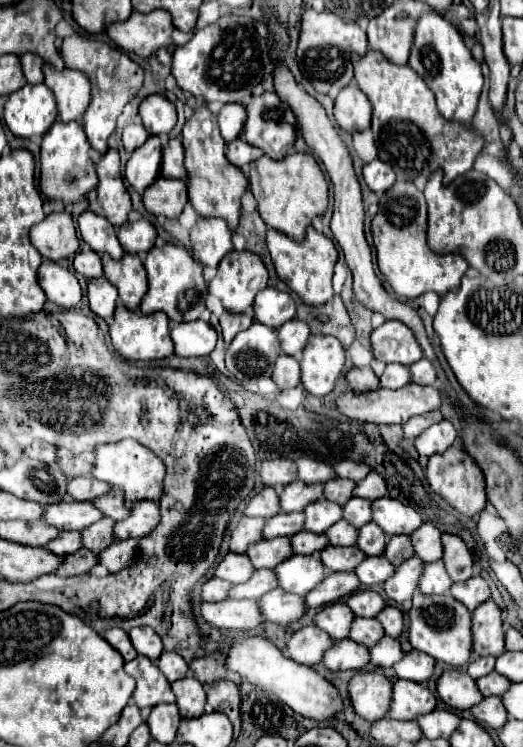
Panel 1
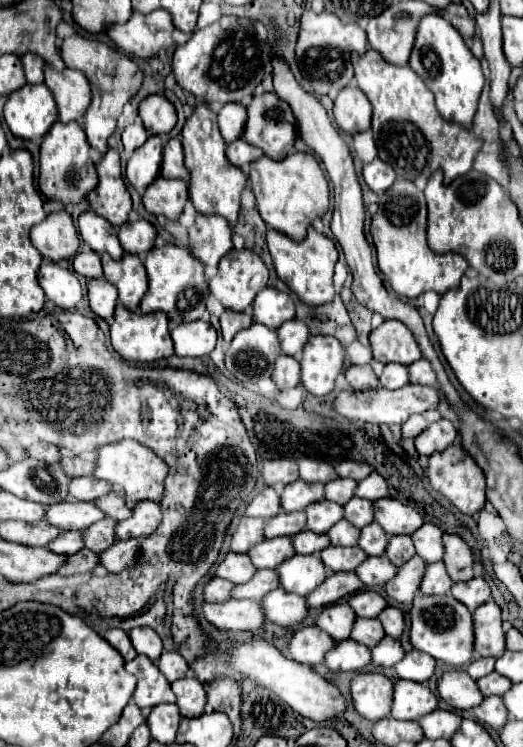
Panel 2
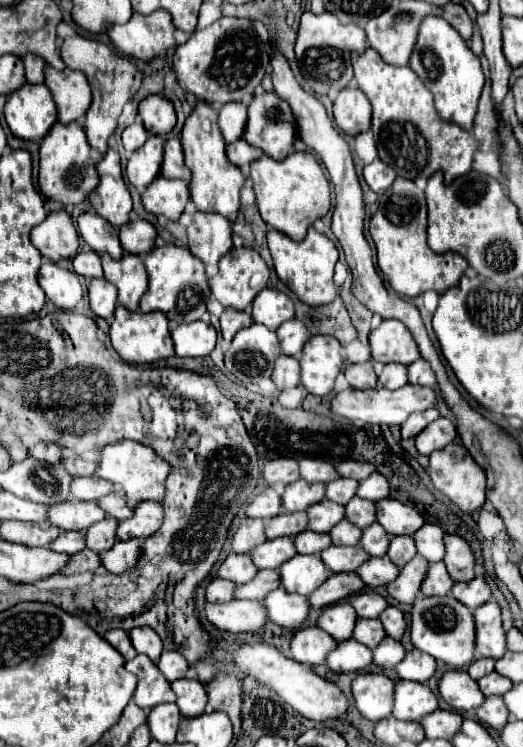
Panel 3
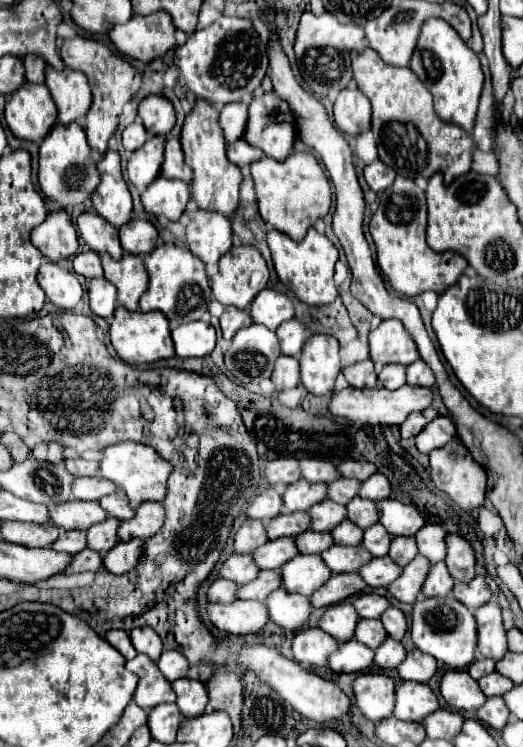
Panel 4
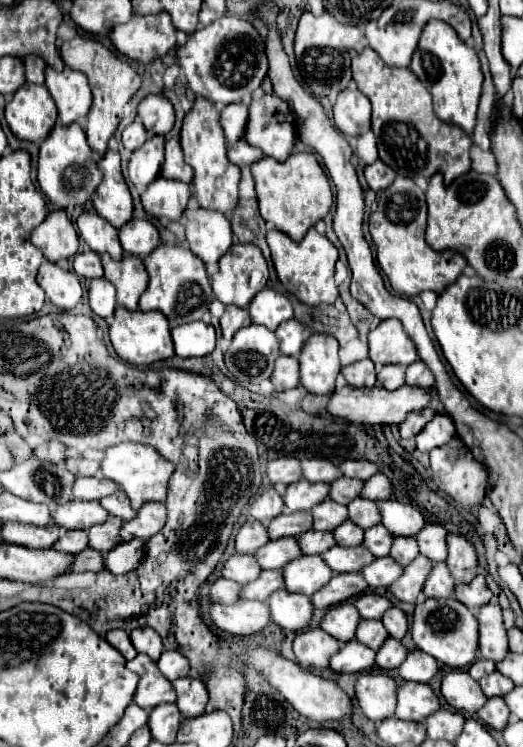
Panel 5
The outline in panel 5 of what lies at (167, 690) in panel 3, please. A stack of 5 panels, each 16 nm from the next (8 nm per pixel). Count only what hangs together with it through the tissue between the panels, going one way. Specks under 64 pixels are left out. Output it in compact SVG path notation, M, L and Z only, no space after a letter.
M138 654L134 660L126 664L126 668L140 676L140 682L134 694L134 702L140 708L150 710L164 702L176 702L176 692L172 684L162 676L156 662L152 662L148 656Z

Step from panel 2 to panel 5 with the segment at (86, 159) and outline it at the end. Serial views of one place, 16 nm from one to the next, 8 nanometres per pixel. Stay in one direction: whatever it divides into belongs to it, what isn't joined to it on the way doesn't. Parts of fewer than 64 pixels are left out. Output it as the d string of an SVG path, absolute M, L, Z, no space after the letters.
M56 124L48 138L40 144L40 158L38 158L38 184L44 196L54 202L58 208L72 208L80 206L90 200L94 190L98 188L102 174L92 160L92 148L86 142L86 134L80 124L62 126Z

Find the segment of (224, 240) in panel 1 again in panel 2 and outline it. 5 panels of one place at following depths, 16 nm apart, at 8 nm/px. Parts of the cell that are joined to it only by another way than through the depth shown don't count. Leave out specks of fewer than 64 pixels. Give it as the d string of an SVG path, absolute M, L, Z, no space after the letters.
M196 216L196 224L190 228L190 250L206 266L218 266L232 246L232 230L220 216Z

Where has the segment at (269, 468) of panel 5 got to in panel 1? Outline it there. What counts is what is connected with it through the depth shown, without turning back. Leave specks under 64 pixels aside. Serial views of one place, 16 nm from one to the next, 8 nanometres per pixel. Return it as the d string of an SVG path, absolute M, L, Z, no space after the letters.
M288 458L264 460L260 464L260 480L266 486L276 486L276 484L286 486L296 480L296 464Z

